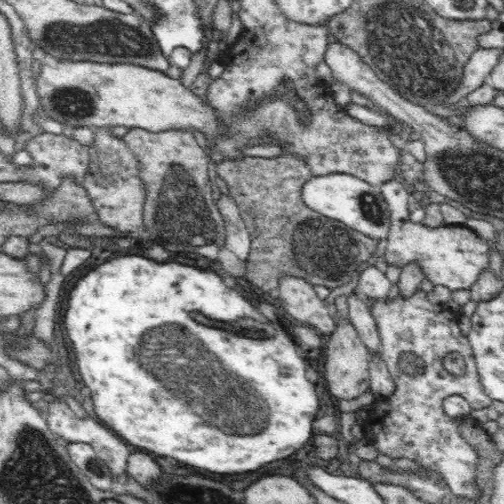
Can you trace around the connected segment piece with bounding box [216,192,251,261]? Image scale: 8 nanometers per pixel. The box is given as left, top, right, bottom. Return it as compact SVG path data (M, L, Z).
M220 193L216 203L225 224L225 247L241 261L248 259L251 236L243 222L239 208L230 194Z

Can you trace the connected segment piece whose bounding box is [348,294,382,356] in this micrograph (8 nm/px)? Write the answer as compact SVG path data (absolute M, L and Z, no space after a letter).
M355 295L349 296L348 317L360 333L360 339L367 346L371 356L379 356L382 352L377 324L372 317L370 306L361 302Z

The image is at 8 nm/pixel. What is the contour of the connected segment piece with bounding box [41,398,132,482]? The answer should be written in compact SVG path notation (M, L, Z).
M51 398L43 402L41 406L44 411L49 413L46 422L50 430L52 430L52 435L56 435L58 438L63 437L68 441L83 442L92 445L101 460L108 465L113 482L118 482L118 478L120 478L121 474L126 472L127 458L132 453L130 452L130 448L128 448L127 442L122 442L122 438L118 438L110 428L104 428L104 426L102 426L103 423L97 419L78 419L64 400Z

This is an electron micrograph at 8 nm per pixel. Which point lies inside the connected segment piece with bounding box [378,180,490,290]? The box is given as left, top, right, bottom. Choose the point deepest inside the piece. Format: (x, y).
(451, 255)

